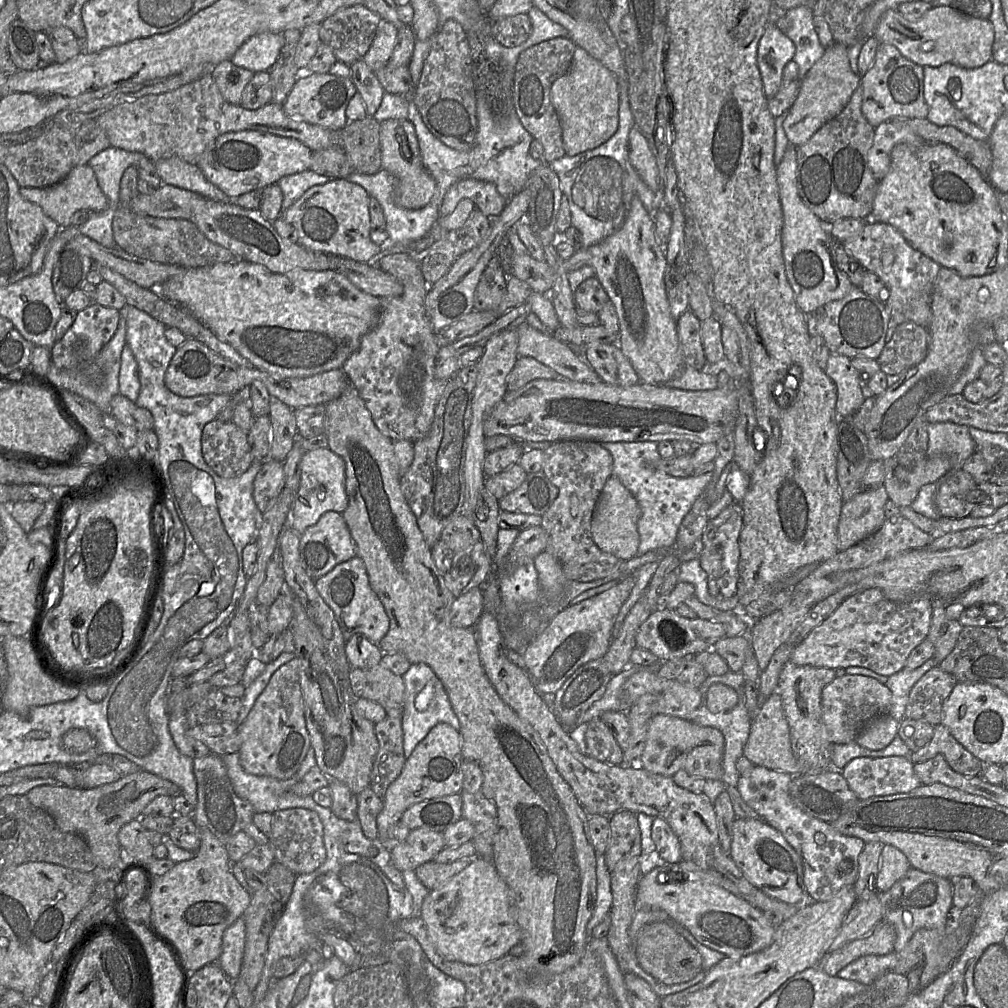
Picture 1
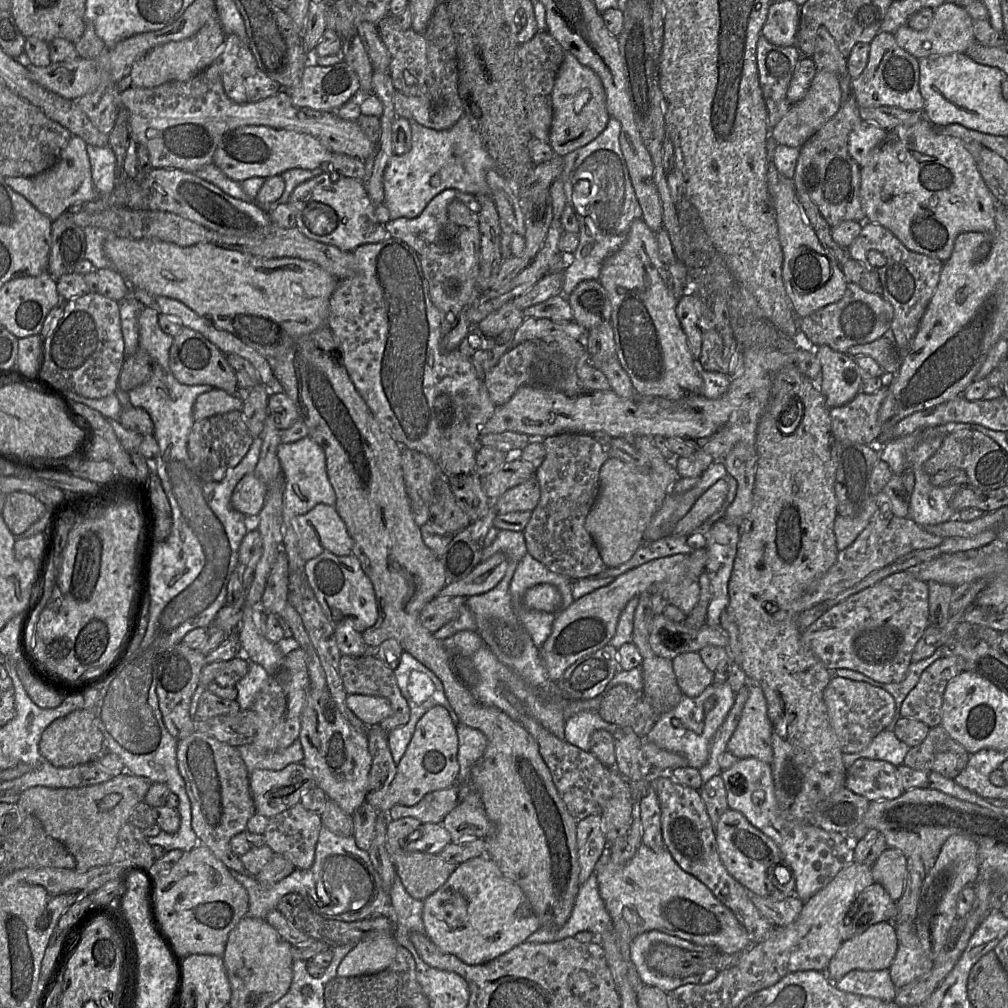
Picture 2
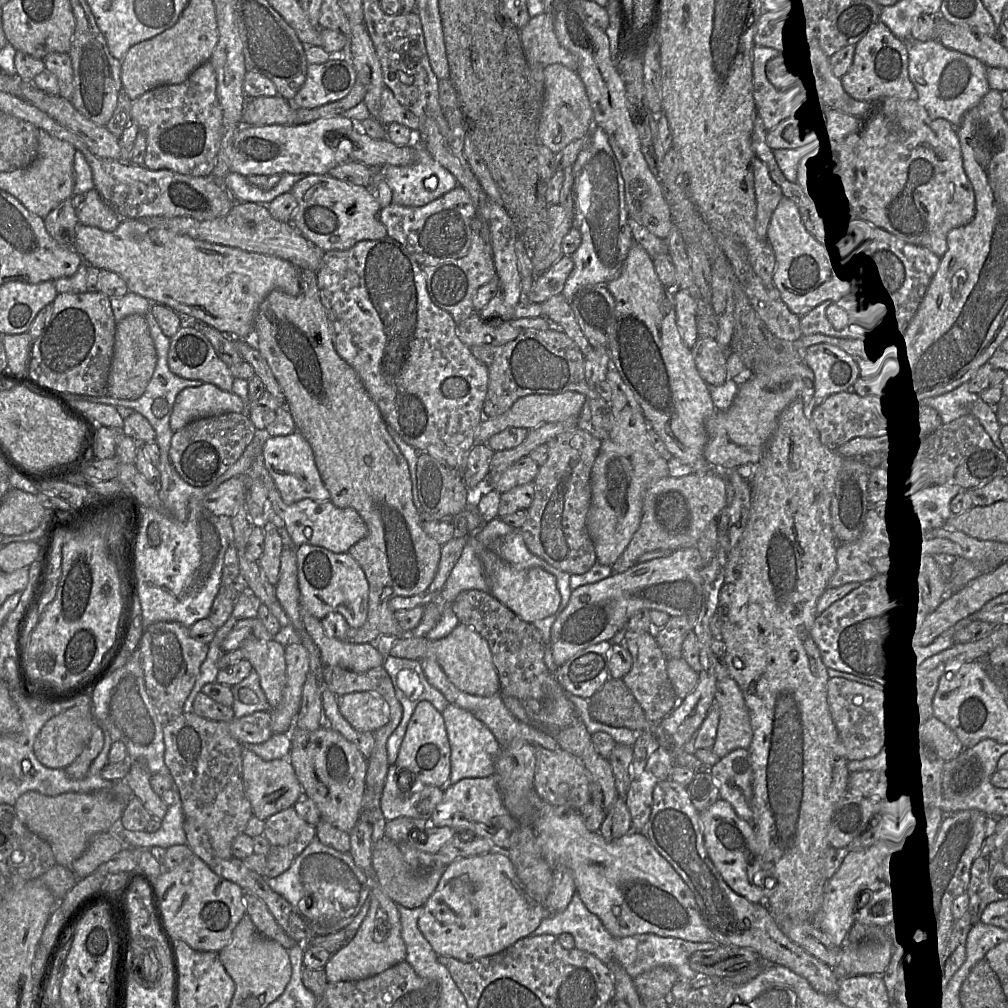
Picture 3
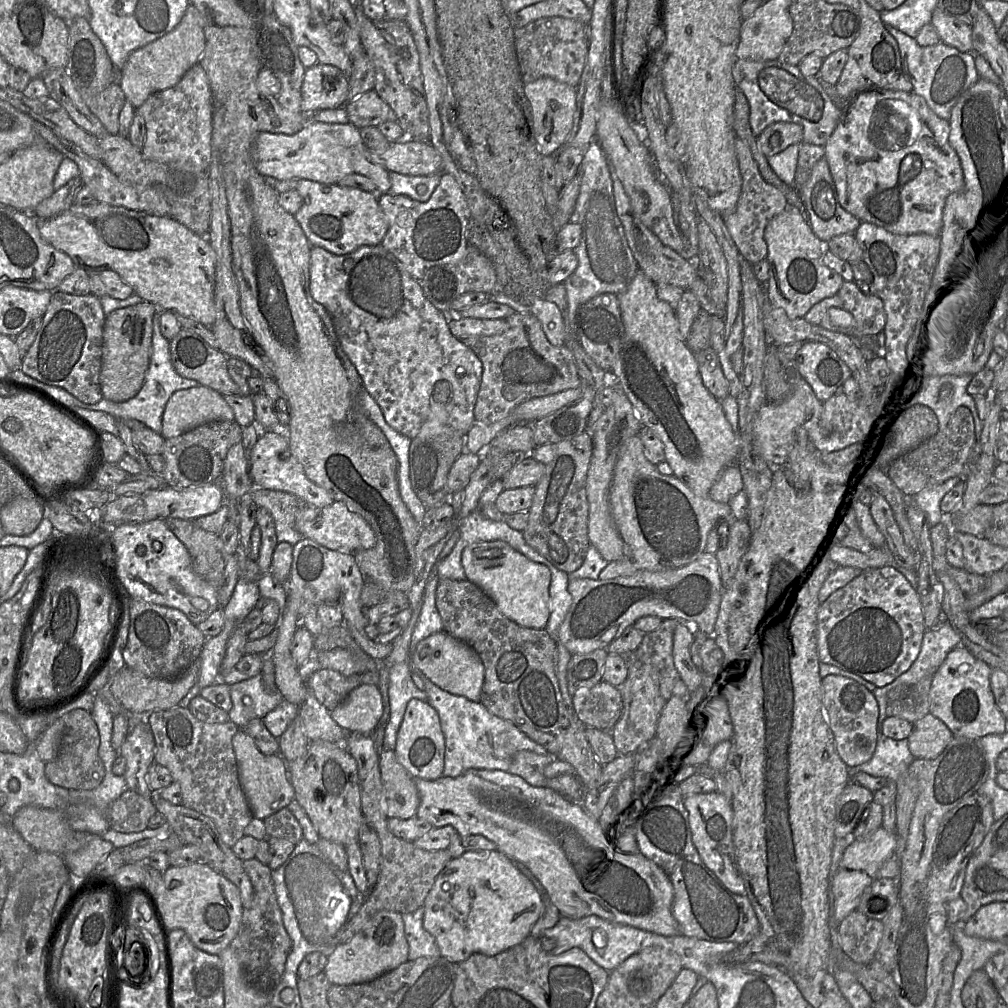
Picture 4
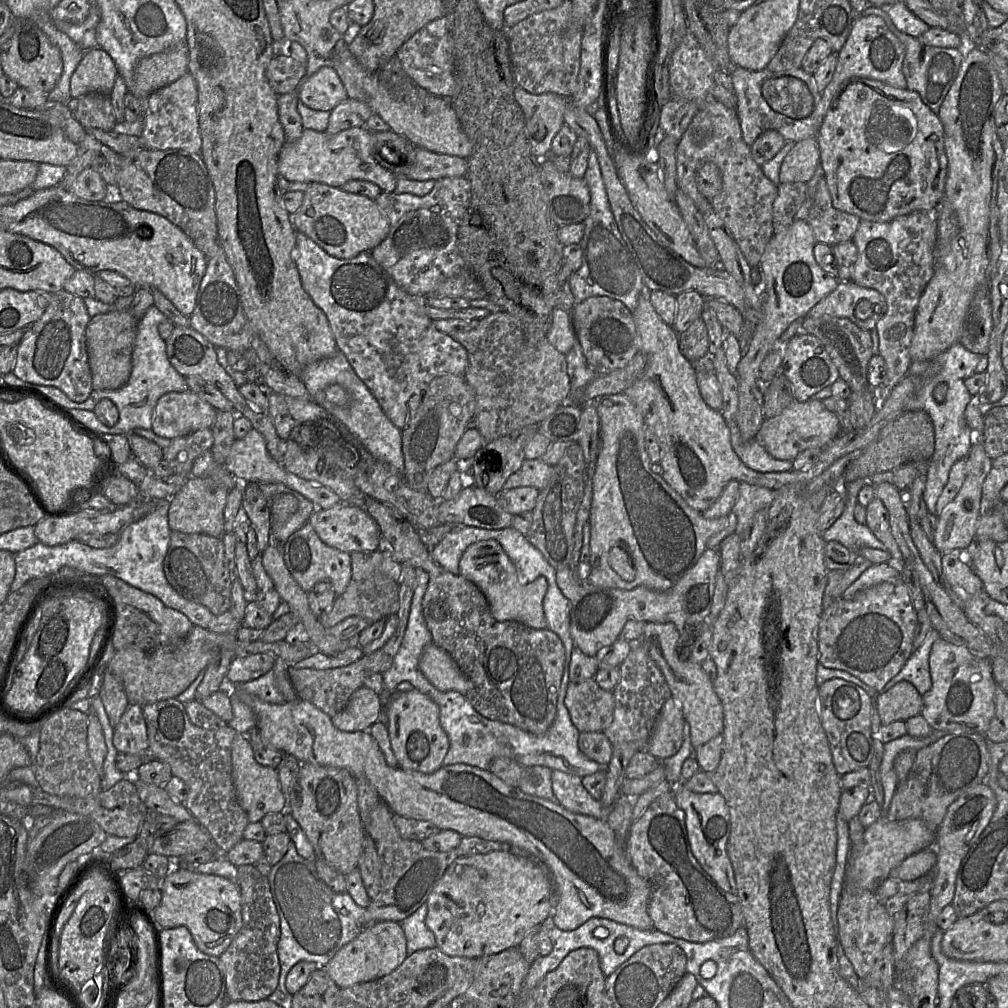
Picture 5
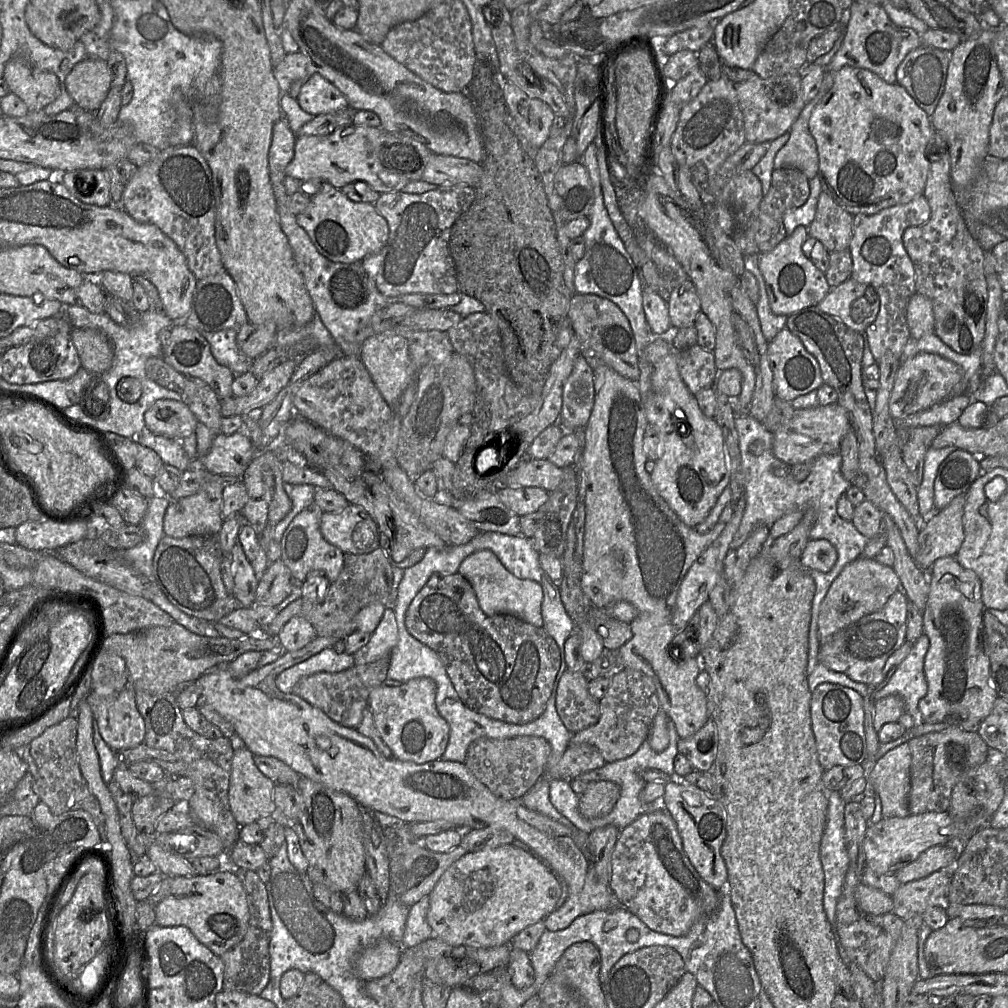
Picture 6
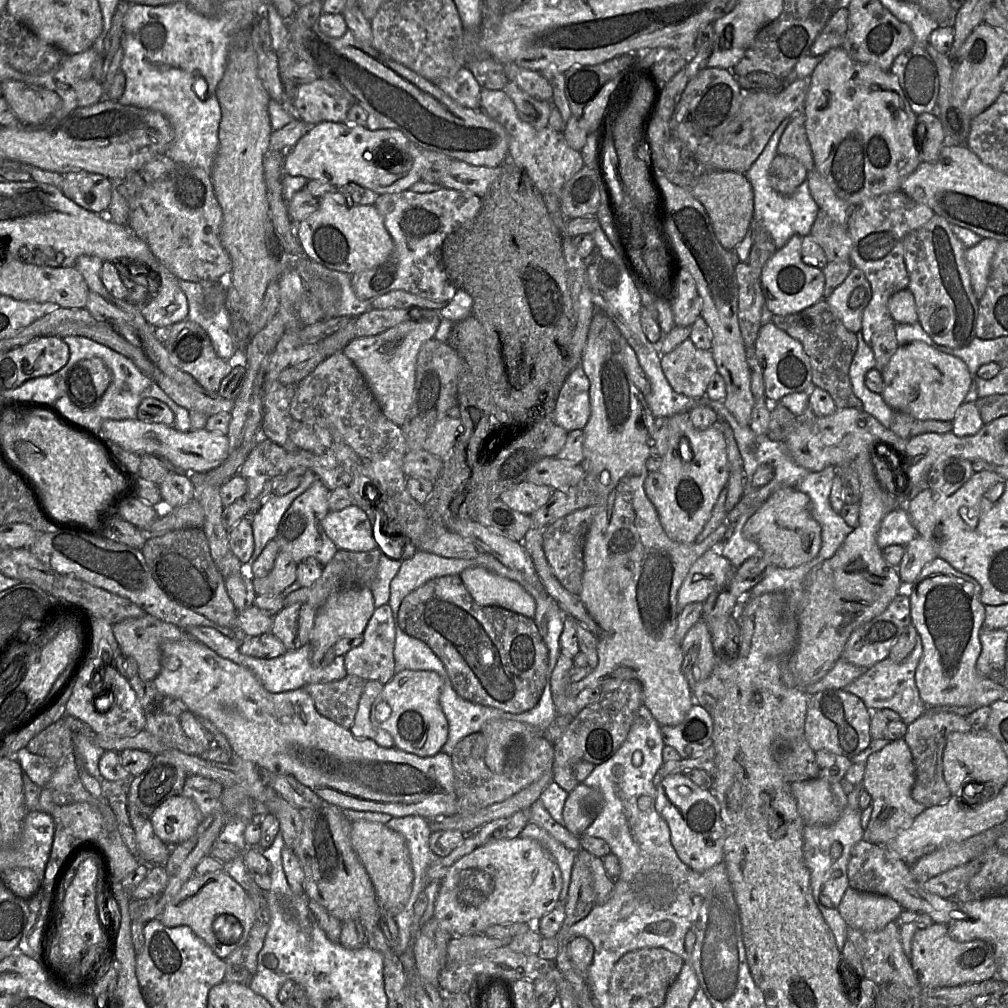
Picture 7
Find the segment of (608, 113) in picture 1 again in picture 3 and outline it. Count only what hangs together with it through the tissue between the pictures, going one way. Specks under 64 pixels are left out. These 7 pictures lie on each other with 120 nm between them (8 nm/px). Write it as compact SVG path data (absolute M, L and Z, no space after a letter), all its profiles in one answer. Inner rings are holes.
M555 63L544 67L545 93L538 126L539 143L547 146L554 154L562 150L572 141L590 134L594 127L593 110L591 108L585 85L577 71Z

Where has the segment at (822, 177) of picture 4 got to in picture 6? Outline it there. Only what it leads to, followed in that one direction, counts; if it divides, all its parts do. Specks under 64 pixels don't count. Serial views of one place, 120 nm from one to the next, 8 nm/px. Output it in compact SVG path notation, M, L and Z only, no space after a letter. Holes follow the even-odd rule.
M822 191L808 234L820 241L829 252L847 250L853 238L853 216Z

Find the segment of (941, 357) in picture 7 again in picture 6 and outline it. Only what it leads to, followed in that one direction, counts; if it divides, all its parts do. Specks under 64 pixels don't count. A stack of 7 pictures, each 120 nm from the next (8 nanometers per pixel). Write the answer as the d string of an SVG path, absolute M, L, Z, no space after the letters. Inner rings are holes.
M920 352L900 363L889 399L893 419L906 417L955 397L953 390L963 379L963 371L953 361L938 354Z

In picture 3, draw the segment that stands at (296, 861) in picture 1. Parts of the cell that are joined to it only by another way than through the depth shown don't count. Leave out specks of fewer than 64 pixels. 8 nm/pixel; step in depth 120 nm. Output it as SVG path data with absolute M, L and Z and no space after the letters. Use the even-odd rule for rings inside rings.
M290 807L265 820L263 835L271 846L285 847L296 857L316 836L316 826L305 822Z

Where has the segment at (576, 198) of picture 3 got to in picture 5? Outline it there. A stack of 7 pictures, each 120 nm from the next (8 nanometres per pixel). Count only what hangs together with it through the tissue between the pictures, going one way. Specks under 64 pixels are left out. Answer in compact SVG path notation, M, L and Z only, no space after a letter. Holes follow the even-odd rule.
M595 150L588 155L588 164L583 177L590 191L590 209L584 219L584 232L580 241L581 267L570 276L570 289L574 305L593 296L606 296L621 301L632 313L638 299L646 291L639 268L631 250L624 241L610 207L601 169Z

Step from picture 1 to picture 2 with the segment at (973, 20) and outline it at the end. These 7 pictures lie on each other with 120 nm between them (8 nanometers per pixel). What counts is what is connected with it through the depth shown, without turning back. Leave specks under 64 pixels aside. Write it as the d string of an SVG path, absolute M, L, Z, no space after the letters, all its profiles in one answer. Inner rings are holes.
M945 2L933 10L933 18L927 29L916 31L908 25L900 27L894 33L897 44L917 59L926 58L931 55L966 53L976 43L970 15L964 8L950 2Z

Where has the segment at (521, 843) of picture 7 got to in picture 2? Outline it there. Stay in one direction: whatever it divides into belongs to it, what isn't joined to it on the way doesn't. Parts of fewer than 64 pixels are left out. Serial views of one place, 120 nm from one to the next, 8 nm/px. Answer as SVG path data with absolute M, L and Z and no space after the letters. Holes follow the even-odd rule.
M488 857L459 864L445 884L424 900L422 921L426 935L438 949L469 965L495 959L540 928L523 890L504 877Z

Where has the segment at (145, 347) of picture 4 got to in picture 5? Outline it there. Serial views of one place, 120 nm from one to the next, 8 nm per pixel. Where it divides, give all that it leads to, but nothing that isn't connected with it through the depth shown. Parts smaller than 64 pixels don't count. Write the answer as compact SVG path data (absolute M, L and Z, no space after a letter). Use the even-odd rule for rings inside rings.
M138 287L127 309L99 314L90 319L85 330L85 344L94 390L117 390L128 382L138 323L152 306L154 297L150 290Z

